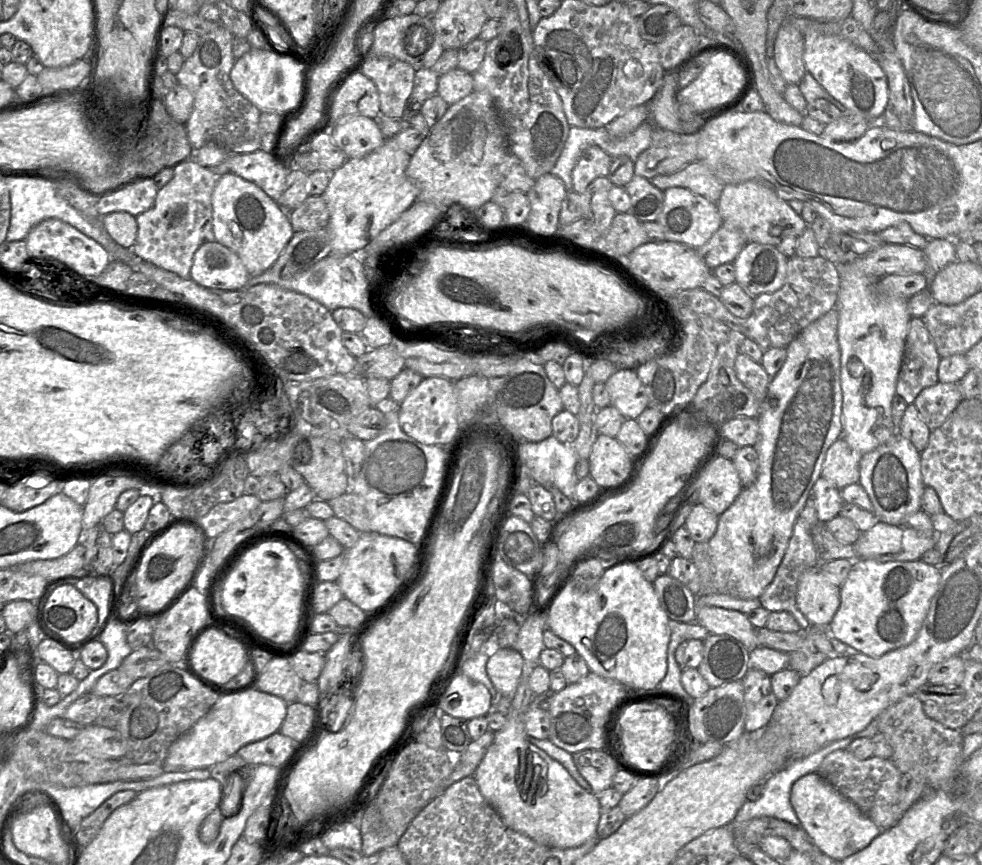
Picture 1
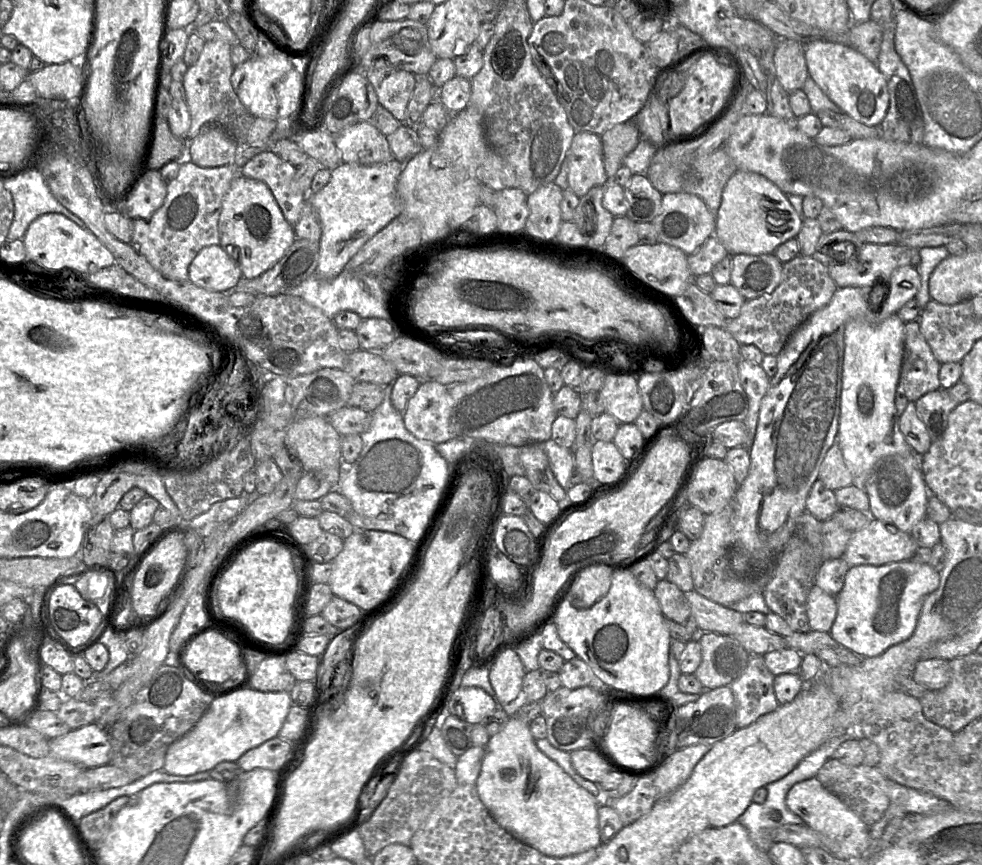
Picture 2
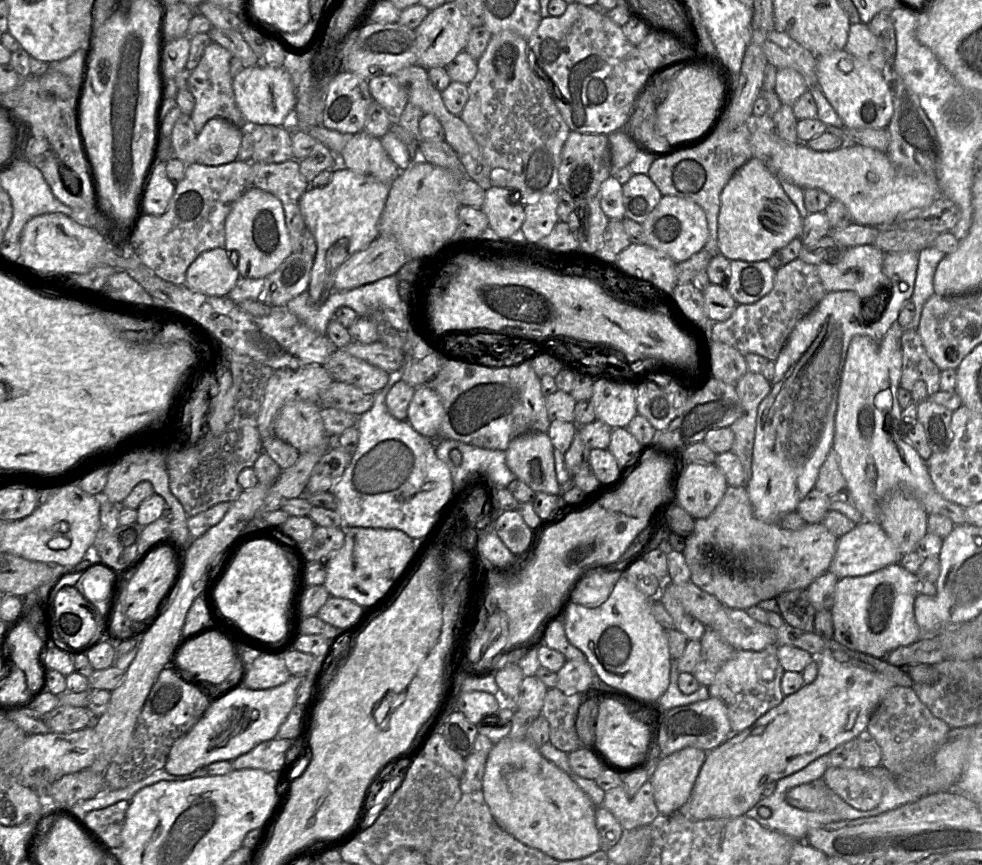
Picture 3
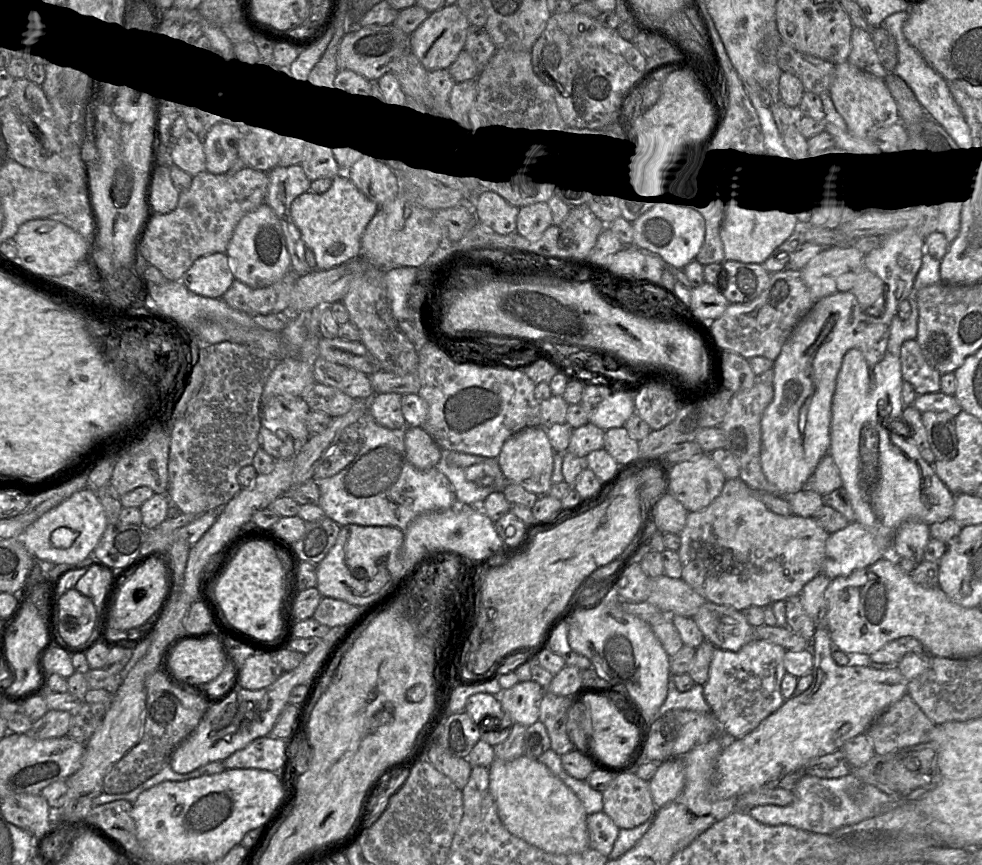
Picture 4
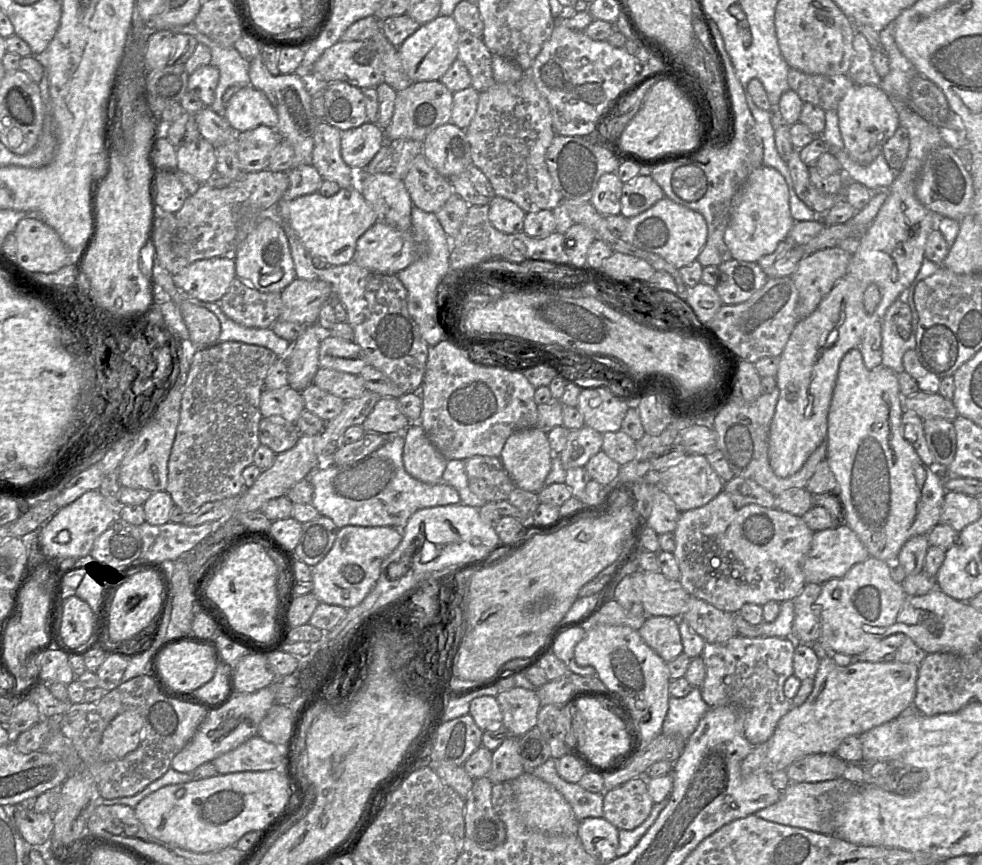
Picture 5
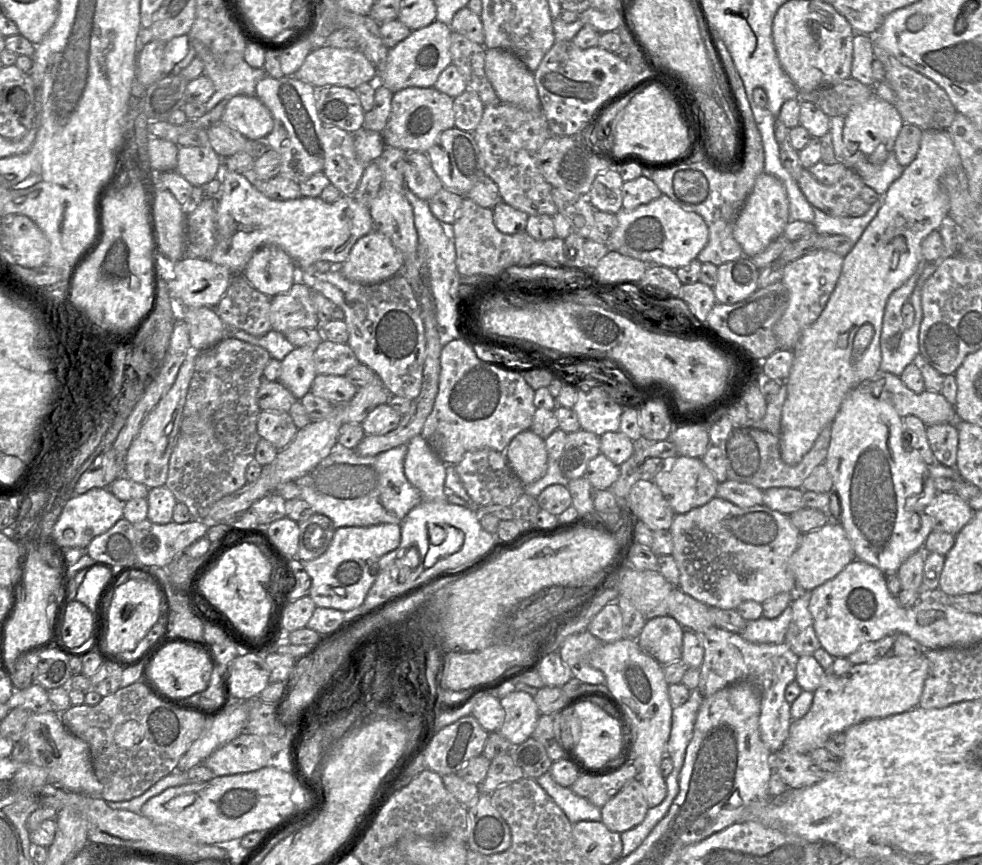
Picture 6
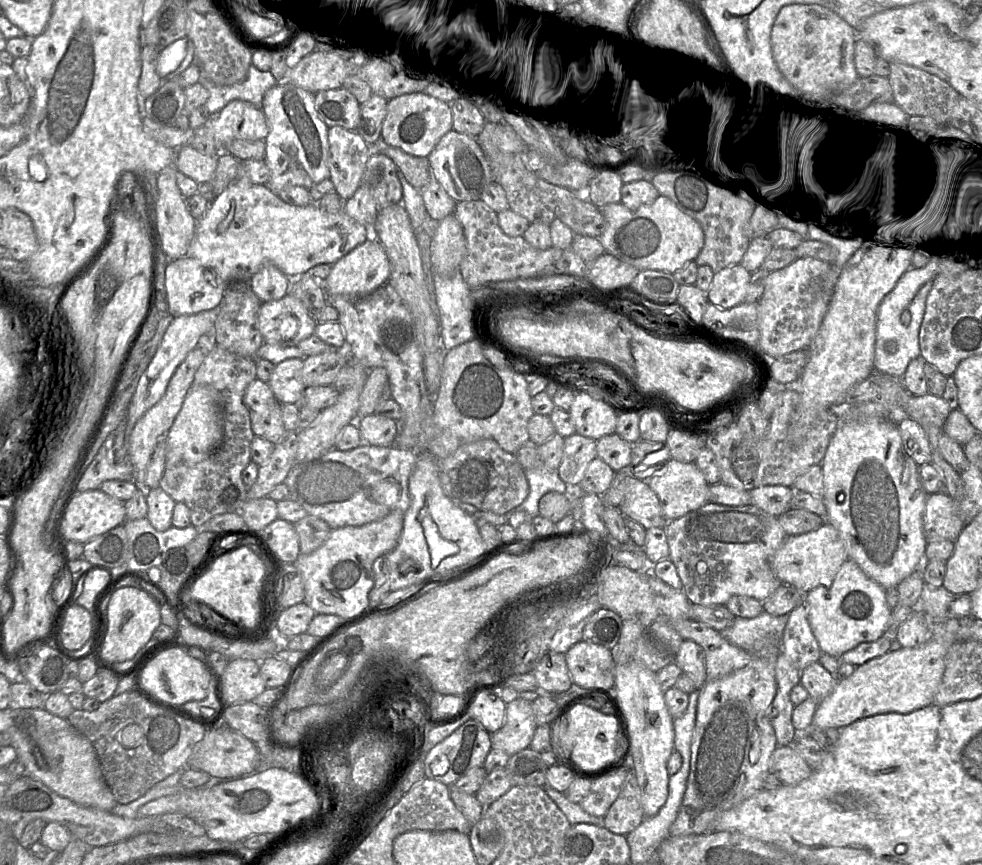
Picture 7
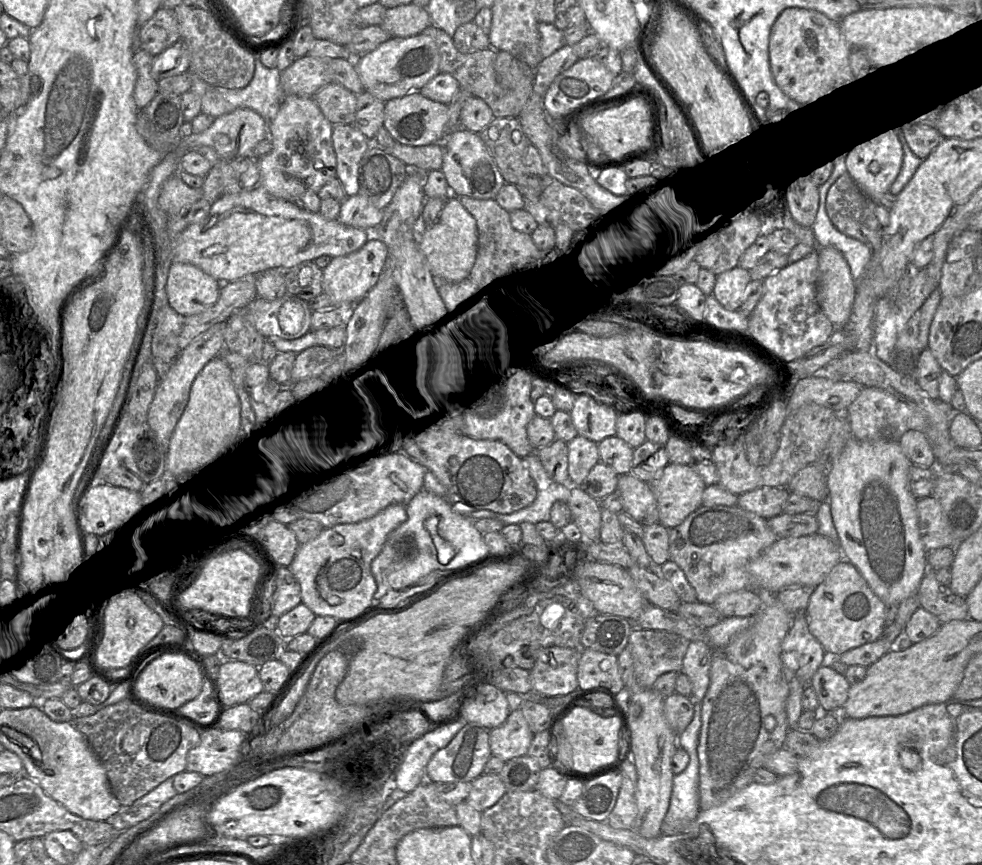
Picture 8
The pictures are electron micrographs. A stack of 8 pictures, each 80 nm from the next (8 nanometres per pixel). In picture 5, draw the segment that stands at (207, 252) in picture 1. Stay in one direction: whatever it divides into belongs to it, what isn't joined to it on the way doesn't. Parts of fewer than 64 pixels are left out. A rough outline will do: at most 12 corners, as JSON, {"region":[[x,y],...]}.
{"region":[[232,255],[197,260],[173,277],[204,302],[219,302],[236,277]]}

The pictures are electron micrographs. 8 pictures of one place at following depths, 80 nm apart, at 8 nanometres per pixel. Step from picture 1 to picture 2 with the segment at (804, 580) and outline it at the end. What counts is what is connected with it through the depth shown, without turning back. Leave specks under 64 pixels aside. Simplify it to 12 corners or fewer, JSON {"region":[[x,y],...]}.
{"region":[[814,585],[807,598],[810,629],[830,632],[836,596]]}

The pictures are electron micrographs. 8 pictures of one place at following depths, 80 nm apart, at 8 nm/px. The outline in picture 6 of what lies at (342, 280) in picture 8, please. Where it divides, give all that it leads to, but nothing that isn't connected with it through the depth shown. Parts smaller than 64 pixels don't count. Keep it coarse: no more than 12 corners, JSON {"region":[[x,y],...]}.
{"region":[[374,230],[357,240],[340,271],[370,285],[400,273],[403,255]]}

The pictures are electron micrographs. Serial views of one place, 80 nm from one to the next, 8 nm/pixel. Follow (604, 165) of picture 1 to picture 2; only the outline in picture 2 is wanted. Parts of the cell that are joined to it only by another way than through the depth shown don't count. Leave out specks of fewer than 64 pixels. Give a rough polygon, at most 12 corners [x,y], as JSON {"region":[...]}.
{"region":[[576,132],[569,188],[580,198],[605,186],[601,136]]}

